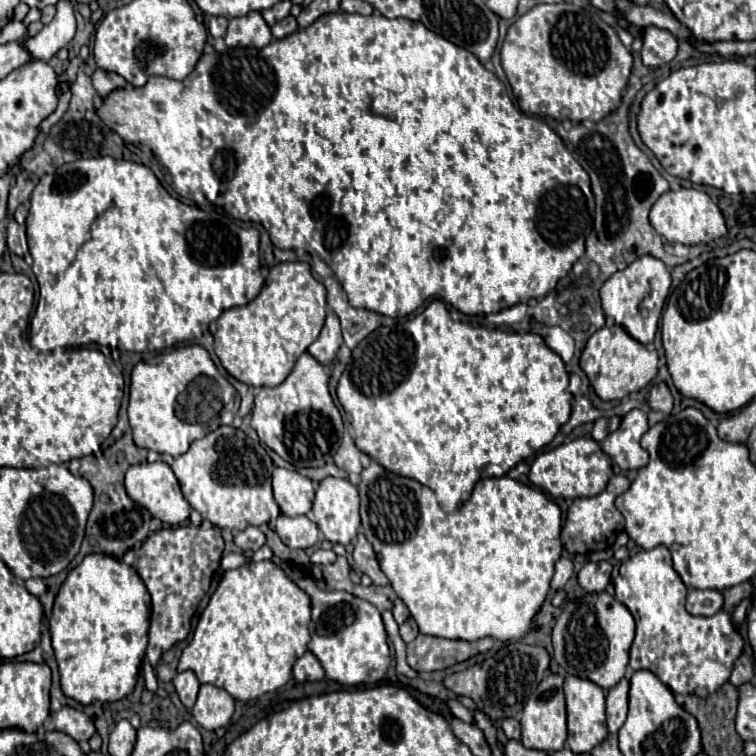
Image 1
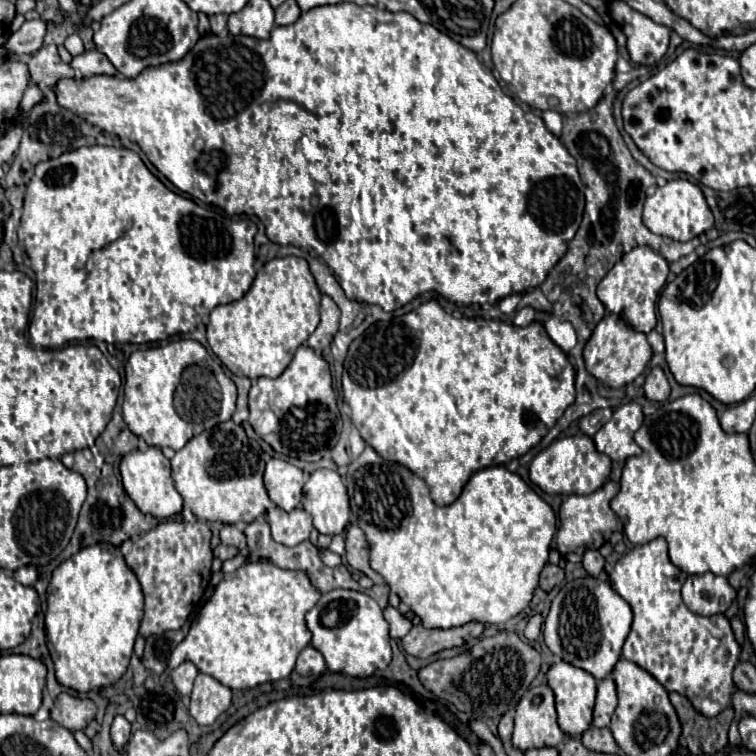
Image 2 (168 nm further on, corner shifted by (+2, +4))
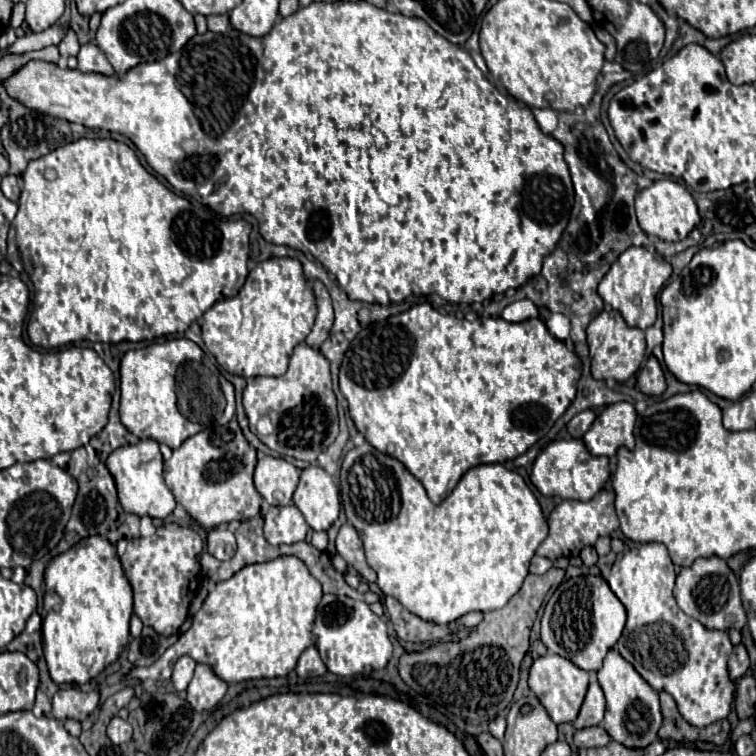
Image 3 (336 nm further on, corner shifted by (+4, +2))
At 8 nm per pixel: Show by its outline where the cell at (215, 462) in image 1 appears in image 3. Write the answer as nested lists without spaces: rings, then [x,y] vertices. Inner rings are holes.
[[[236,421],[216,425],[186,439],[172,457],[164,461],[164,479],[176,501],[202,527],[212,529],[220,523],[250,519],[260,515],[262,495],[256,491],[252,475],[256,467],[256,449],[246,441]]]

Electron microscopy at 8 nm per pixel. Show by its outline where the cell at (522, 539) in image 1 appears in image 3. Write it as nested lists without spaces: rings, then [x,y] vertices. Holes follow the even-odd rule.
[[[362,443],[346,453],[340,485],[344,513],[364,543],[366,561],[376,571],[382,593],[396,597],[410,613],[438,625],[448,625],[470,611],[486,613],[506,607],[522,587],[530,573],[530,559],[548,535],[540,503],[526,481],[498,463],[472,467],[456,489],[440,505],[434,505],[422,483],[400,461]]]

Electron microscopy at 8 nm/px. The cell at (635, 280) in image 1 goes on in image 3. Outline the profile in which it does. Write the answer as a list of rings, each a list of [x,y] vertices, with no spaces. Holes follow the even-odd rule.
[[[630,247],[612,263],[610,271],[604,275],[604,279],[598,285],[598,295],[612,309],[620,311],[620,315],[630,327],[648,329],[654,325],[656,315],[658,315],[656,297],[670,275],[672,275],[672,267],[662,255],[650,253],[644,247]]]

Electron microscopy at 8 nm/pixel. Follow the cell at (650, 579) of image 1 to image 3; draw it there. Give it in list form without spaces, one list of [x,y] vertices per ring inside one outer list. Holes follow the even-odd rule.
[[[644,543],[636,549],[624,553],[612,567],[608,577],[608,585],[614,595],[622,601],[628,611],[628,623],[624,633],[618,641],[620,655],[634,665],[634,669],[654,687],[656,691],[668,691],[678,705],[682,717],[694,727],[706,727],[718,719],[724,719],[732,711],[736,683],[728,675],[728,657],[732,653],[732,643],[726,631],[706,629],[700,621],[688,617],[674,599],[674,581],[676,581],[676,567],[668,555],[666,545],[662,543]]]

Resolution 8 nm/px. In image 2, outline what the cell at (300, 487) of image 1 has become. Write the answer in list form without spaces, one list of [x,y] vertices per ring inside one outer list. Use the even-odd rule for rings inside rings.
[[[270,459],[264,471],[264,485],[270,499],[278,507],[282,507],[284,511],[292,511],[300,505],[302,499],[304,473],[282,459]]]

